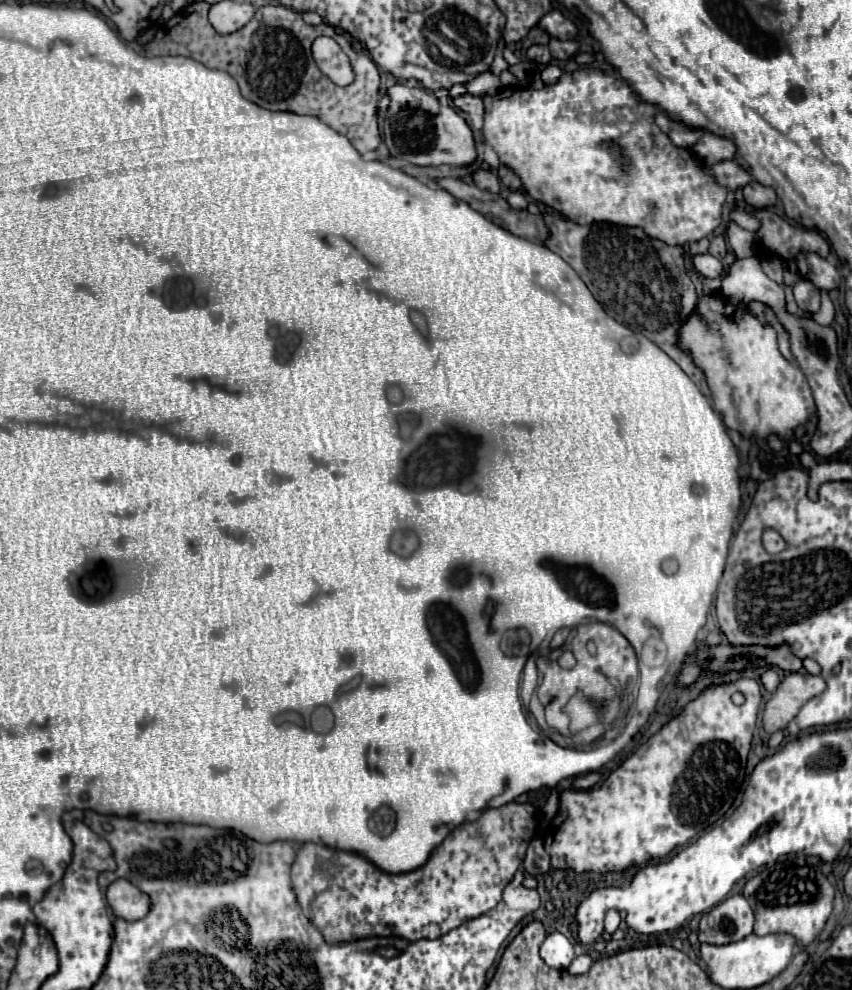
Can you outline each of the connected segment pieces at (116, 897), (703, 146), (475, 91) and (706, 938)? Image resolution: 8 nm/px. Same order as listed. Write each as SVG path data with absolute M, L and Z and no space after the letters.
M114 880L108 886L108 904L118 918L140 920L148 914L150 900L148 894L138 890L130 880Z
M704 132L704 136L692 146L692 152L696 154L696 158L706 162L706 166L722 162L722 160L732 160L734 150L736 146L732 140L714 136L710 132Z
M482 72L480 76L476 76L474 80L470 80L466 84L466 90L468 90L468 94L480 96L480 98L494 96L500 90L500 78L494 76L492 72Z
M734 894L716 904L700 920L700 942L706 944L732 944L752 934L754 912L744 896Z

